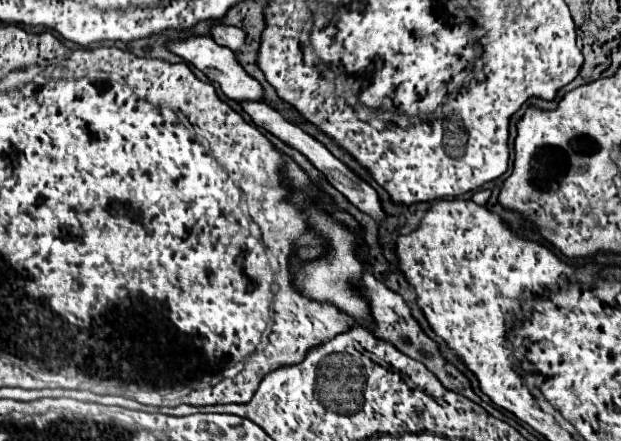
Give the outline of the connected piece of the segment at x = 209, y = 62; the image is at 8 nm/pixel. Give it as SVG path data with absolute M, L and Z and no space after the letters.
M188 37L182 41L170 41L166 43L166 49L172 51L174 55L186 59L188 63L192 63L196 69L200 69L210 81L216 81L220 85L220 89L224 91L224 95L228 99L248 99L248 101L262 101L262 87L260 83L250 77L234 59L234 51L230 51L228 47L220 47L216 45L210 37Z

